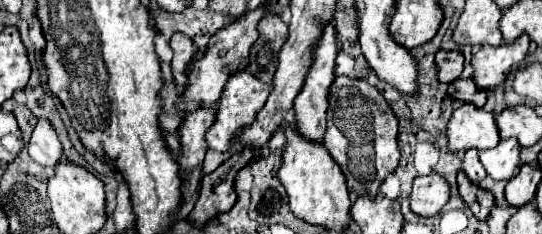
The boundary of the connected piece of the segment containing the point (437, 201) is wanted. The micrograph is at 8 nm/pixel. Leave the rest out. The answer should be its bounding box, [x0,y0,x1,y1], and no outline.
[411,176,449,216]

